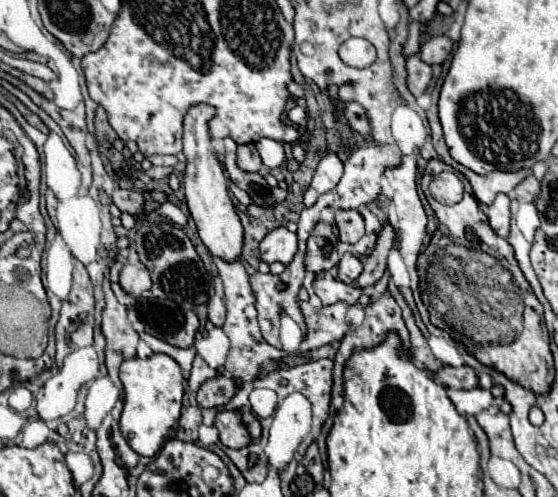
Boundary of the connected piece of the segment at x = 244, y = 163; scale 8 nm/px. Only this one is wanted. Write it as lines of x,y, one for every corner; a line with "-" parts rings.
254,144
238,146
238,166
246,172
258,172
262,168
262,160
260,160
260,154

